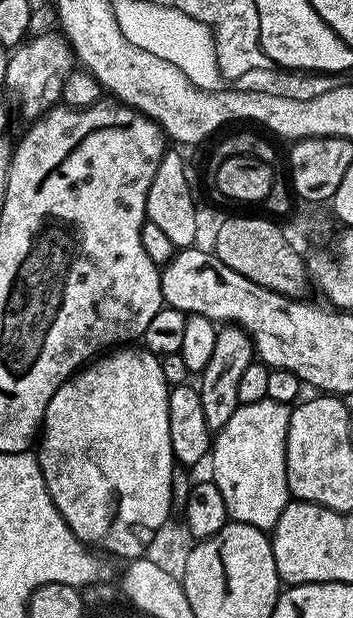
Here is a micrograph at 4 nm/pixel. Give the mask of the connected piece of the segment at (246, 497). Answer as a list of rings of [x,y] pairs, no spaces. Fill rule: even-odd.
[[[263,398],[256,403],[241,403],[235,413],[226,421],[221,431],[215,432],[214,446],[210,452],[212,463],[211,482],[222,489],[222,501],[226,501],[228,518],[233,523],[256,527],[262,533],[271,532],[278,517],[290,502],[290,472],[288,470],[288,422],[292,416],[289,404],[275,403],[270,398]]]

